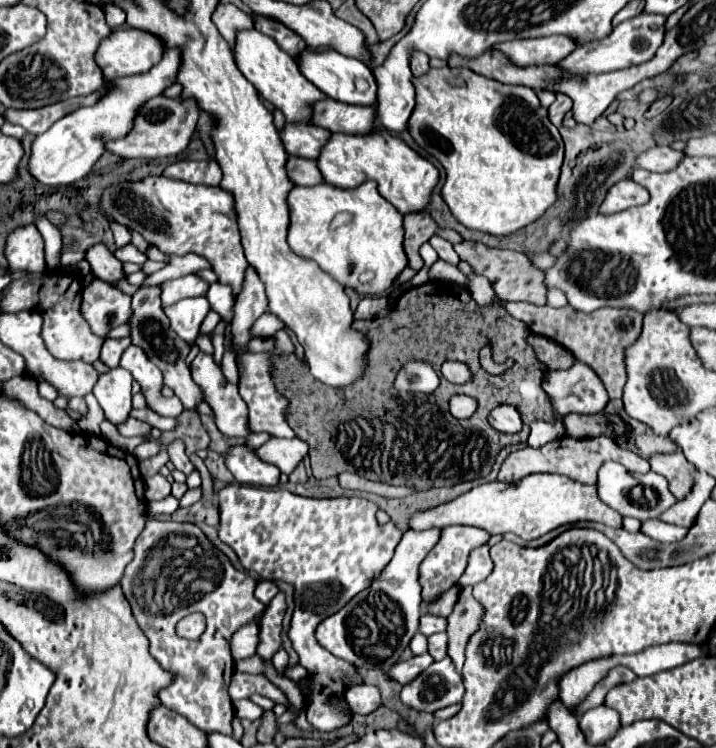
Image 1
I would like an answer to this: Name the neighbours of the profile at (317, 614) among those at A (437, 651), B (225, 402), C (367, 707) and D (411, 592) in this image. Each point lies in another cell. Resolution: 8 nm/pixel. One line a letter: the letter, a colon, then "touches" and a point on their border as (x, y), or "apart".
A: apart
B: apart
C: touches (351, 686)
D: touches (347, 603)

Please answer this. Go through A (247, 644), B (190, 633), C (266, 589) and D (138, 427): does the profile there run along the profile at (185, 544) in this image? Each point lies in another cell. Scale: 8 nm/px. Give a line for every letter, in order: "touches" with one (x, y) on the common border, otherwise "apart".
A: touches (236, 631)
B: touches (188, 615)
C: touches (256, 596)
D: apart

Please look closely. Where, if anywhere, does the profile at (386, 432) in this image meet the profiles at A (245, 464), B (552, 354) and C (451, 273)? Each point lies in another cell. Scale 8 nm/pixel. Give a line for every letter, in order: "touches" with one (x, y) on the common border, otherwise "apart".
A: apart
B: touches (534, 352)
C: touches (448, 281)

